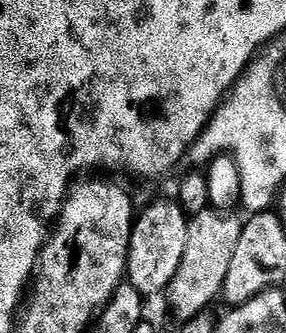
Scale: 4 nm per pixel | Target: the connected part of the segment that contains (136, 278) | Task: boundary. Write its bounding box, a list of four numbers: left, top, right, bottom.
[128,199,188,294]

